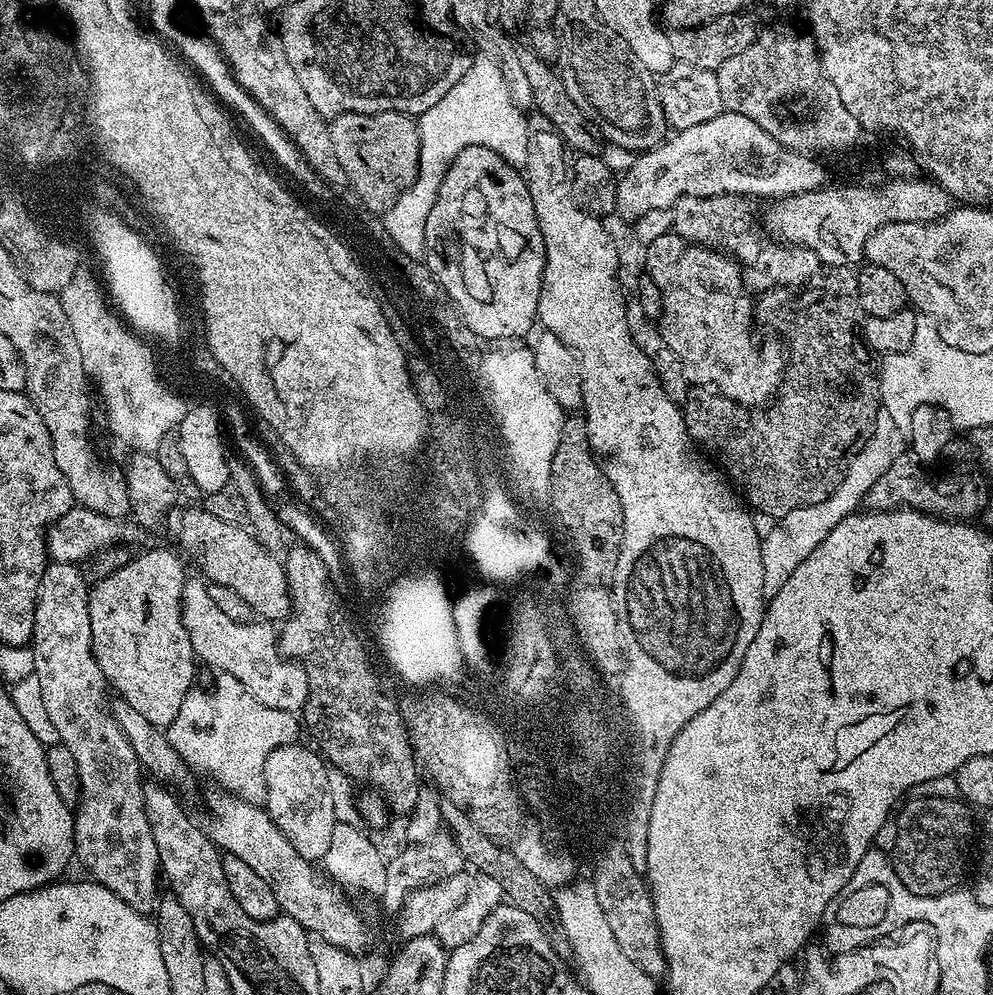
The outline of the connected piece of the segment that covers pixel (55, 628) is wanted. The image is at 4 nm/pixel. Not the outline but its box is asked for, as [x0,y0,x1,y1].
[30,563,162,914]

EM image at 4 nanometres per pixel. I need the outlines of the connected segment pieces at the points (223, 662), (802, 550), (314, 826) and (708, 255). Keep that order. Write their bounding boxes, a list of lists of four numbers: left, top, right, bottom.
[[180,579,307,714],[760,411,905,593],[262,743,337,862],[646,230,786,410]]

